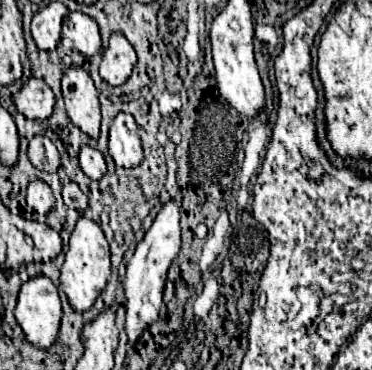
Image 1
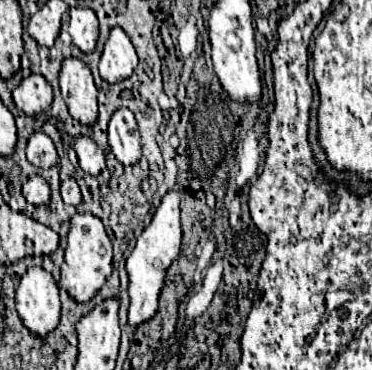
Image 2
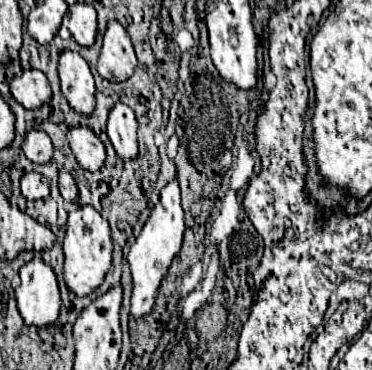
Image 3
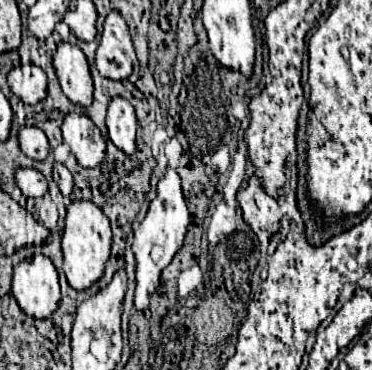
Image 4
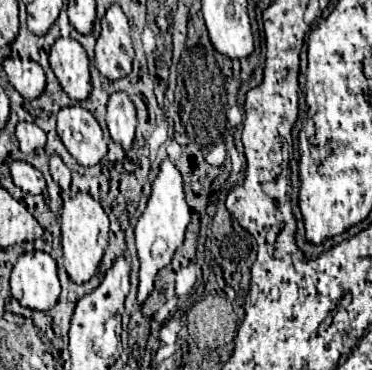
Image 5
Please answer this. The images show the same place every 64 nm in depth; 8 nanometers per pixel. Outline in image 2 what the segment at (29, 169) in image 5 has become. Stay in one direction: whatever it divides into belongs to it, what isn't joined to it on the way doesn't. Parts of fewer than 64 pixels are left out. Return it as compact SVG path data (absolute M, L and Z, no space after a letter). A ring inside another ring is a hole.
M30 176L22 184L22 192L28 200L28 204L34 206L46 206L50 202L50 186L42 176Z

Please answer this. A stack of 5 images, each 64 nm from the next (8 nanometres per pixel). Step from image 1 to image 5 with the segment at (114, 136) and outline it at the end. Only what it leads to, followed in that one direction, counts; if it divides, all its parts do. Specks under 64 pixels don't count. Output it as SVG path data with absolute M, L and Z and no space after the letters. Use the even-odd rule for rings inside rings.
M114 92L110 96L106 124L108 124L112 140L116 144L120 144L124 150L128 150L132 146L132 140L134 140L136 108L124 92Z

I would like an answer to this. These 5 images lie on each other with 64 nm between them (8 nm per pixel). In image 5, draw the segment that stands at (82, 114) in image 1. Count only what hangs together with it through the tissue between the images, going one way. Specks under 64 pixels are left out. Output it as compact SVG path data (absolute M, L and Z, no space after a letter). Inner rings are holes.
M58 38L50 50L50 66L72 100L86 100L90 96L90 62L74 38Z

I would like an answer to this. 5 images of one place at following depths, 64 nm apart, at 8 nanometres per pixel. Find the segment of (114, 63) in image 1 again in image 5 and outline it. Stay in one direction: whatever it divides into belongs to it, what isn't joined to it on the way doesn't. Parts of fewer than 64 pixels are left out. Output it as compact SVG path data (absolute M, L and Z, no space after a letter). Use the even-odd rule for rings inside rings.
M112 4L102 18L102 32L96 42L96 68L108 80L120 80L132 72L134 48L128 18L118 4Z

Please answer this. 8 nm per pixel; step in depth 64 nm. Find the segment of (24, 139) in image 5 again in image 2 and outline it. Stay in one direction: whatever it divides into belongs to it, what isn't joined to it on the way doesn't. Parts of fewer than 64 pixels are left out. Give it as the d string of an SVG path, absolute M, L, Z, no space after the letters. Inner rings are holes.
M44 132L32 134L32 138L28 140L28 146L26 146L26 156L38 168L52 168L58 164L56 148Z

